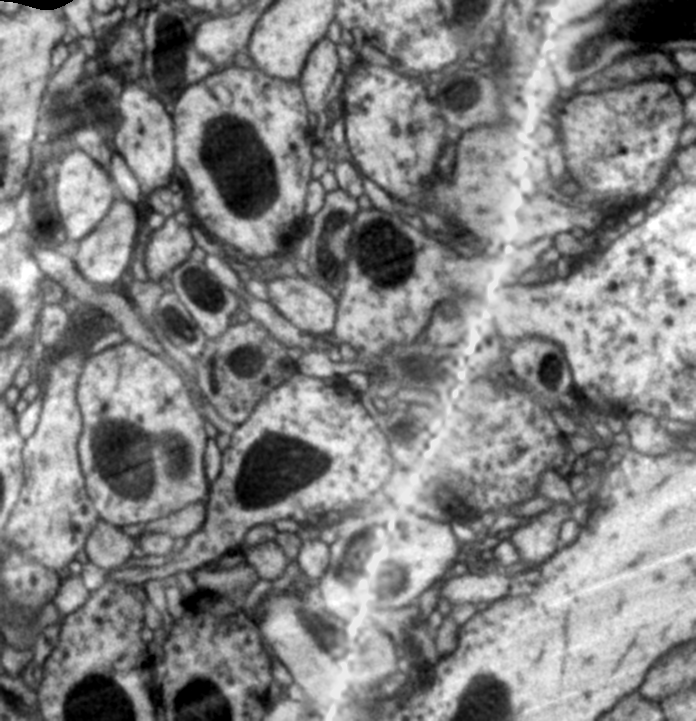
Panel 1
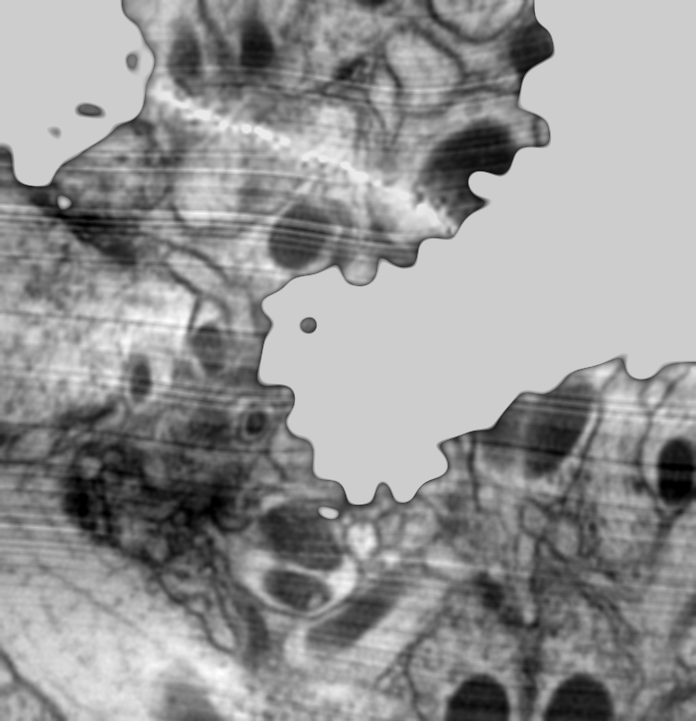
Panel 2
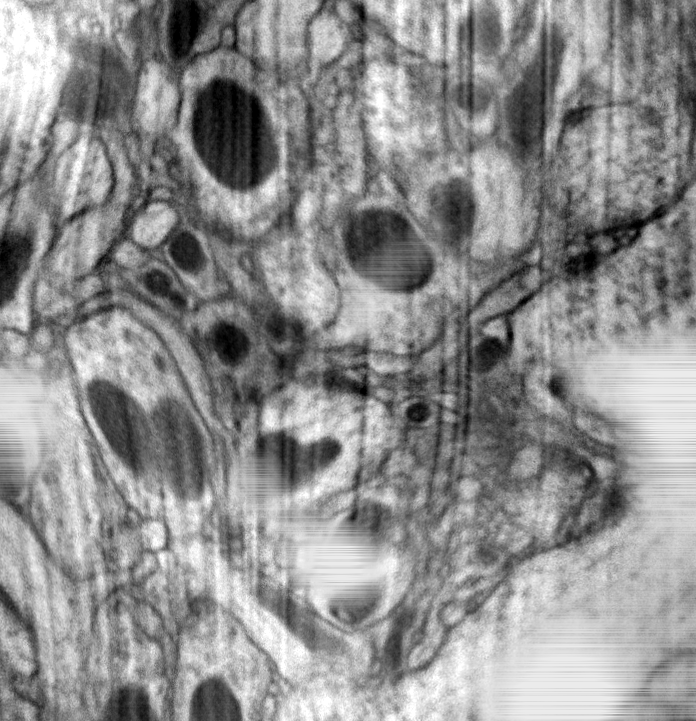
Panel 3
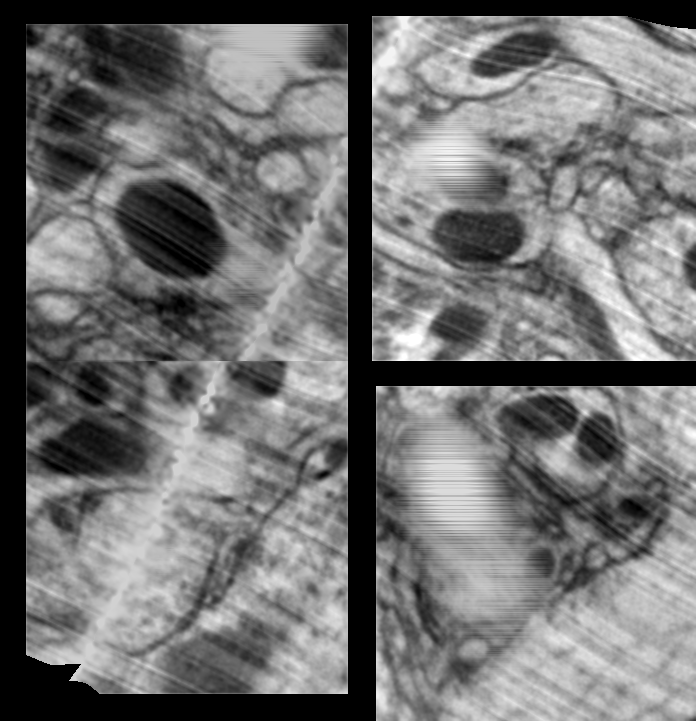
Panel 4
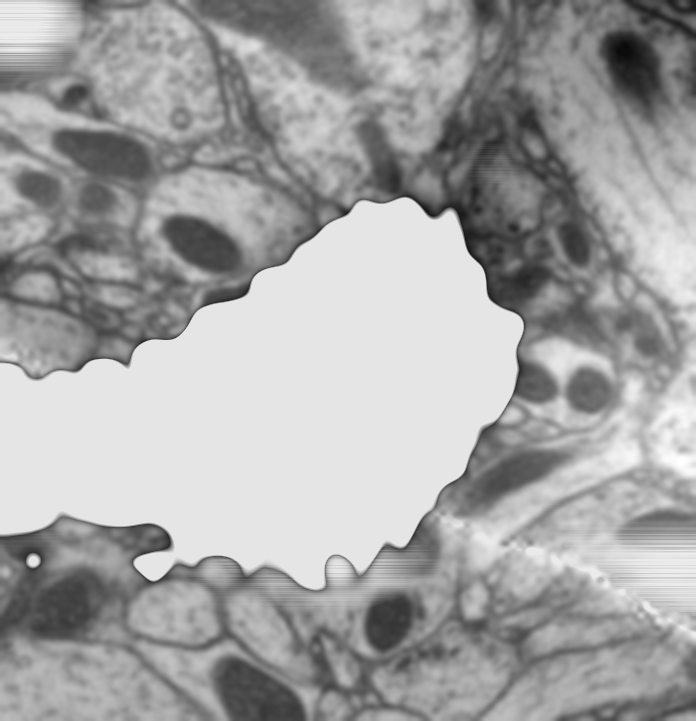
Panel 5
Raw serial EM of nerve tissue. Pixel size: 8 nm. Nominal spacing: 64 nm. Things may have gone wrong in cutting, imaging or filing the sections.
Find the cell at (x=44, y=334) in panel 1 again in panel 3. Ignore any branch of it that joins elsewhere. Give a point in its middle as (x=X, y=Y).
(x=50, y=301)

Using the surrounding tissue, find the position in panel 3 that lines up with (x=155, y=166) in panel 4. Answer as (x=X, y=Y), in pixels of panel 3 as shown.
(x=180, y=109)

